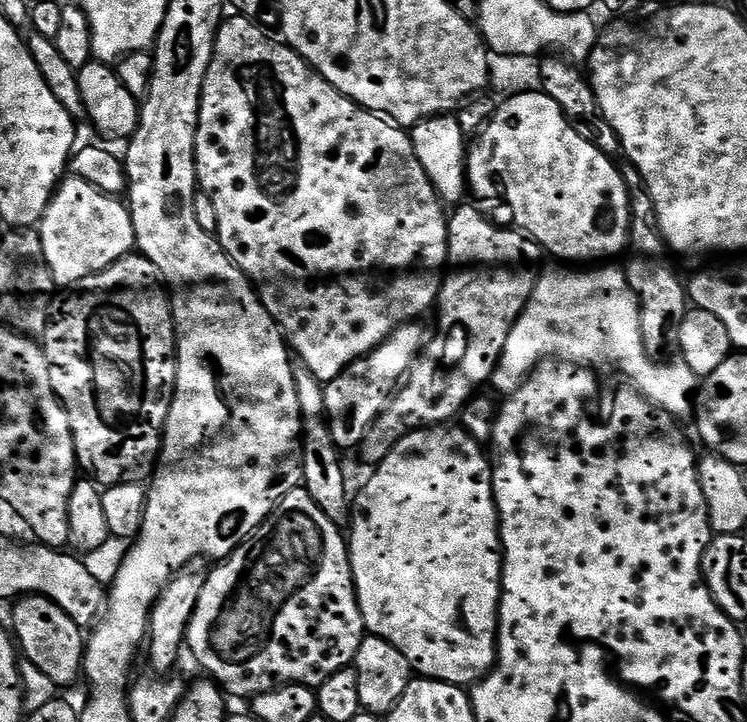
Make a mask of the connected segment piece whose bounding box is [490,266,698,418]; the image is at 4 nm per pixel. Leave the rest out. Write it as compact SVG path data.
M596 266L591 270L568 270L572 272L563 272L560 268L552 268L549 272L544 270L539 273L534 290L528 299L528 304L522 310L518 322L514 322L514 326L510 330L510 338L506 338L506 350L502 354L500 365L494 370L490 381L491 387L496 387L497 390L501 392L501 397L507 398L520 389L531 372L533 372L542 361L555 358L561 362L579 364L582 368L590 368L600 374L603 374L603 372L617 372L618 375L625 376L625 378L629 380L625 381L627 381L635 391L639 392L641 396L647 398L659 411L669 412L671 416L677 418L683 418L683 416L691 417L696 407L696 393L698 391L698 378L694 374L694 370L690 370L690 366L686 366L686 362L679 358L673 359L673 364L660 364L664 362L657 362L653 357L649 356L646 346L642 342L642 318L640 317L640 303L638 302L638 298L634 294L634 290L630 290L630 282L625 278L623 271L621 271L619 267L608 267L612 266Z

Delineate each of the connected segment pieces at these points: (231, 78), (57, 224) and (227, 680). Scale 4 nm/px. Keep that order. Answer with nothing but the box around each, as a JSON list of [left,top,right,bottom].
[[196,14,448,382],[38,174,136,290],[186,486,366,698]]

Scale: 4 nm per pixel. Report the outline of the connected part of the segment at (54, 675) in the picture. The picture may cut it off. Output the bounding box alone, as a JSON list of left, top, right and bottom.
[10,594,86,686]

